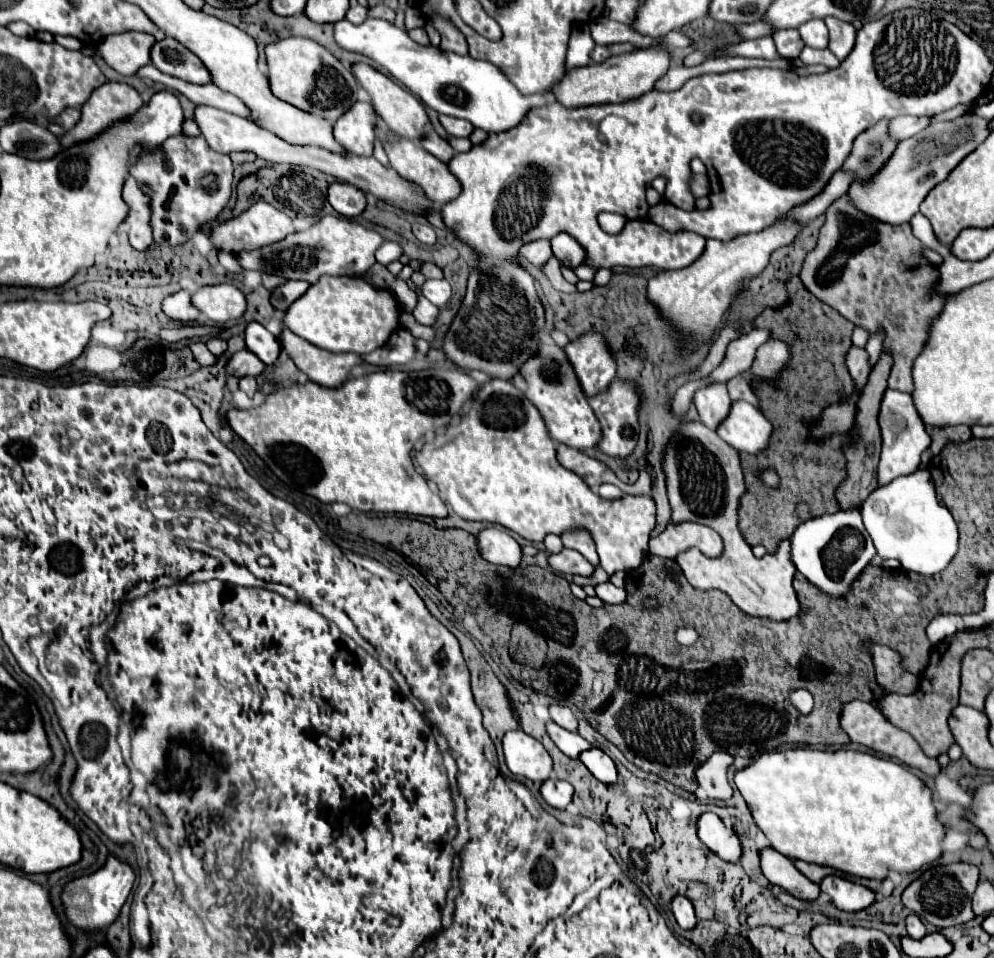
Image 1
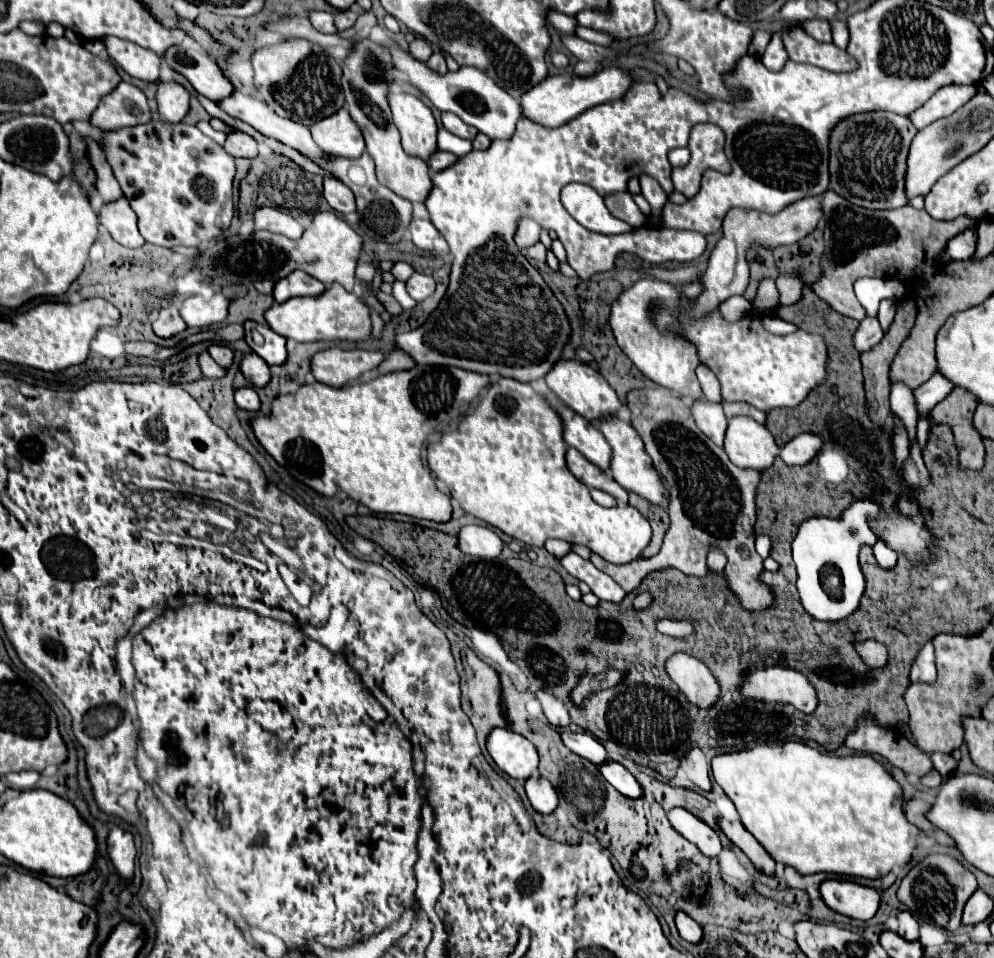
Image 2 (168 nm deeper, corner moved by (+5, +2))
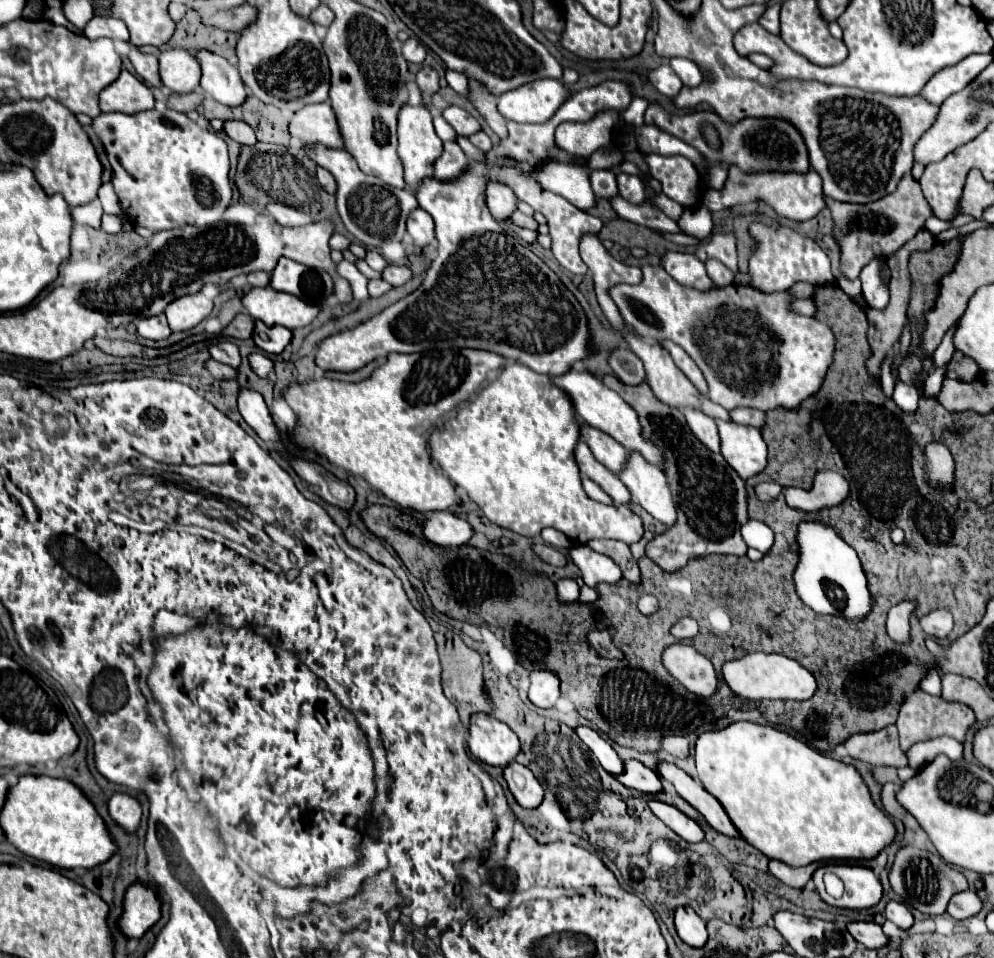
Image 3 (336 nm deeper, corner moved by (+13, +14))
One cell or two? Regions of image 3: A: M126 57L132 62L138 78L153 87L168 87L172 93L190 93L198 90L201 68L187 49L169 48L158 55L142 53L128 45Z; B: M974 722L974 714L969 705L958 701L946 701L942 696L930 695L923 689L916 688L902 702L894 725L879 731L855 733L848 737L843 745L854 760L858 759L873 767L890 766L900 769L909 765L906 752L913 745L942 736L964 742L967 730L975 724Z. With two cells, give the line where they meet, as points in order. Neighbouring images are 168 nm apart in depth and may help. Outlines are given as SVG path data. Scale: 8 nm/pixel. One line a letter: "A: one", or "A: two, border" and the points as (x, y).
A: two, border (158, 55), (158, 76), (163, 85)
B: two, border (894, 725), (893, 727), (898, 734), (898, 744), (905, 752)

